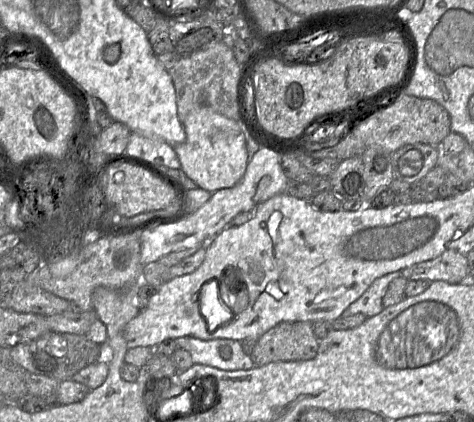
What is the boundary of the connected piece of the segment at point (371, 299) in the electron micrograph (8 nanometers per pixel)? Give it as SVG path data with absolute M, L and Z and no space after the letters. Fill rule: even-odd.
M391 272L377 278L369 288L343 312L342 316L363 314L367 317L372 317L379 314L384 309L382 298L386 289L389 283L397 277L401 277L401 272Z

